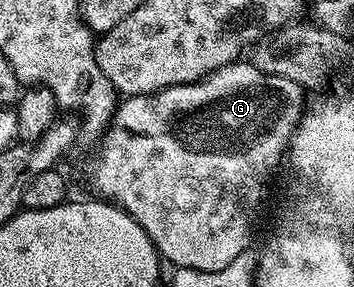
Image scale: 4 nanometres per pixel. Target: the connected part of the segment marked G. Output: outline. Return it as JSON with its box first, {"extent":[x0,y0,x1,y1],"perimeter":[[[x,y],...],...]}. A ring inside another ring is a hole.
{"extent":[91,61,305,271],"perimeter":[[[236,61],[225,65],[219,71],[206,75],[196,83],[185,85],[173,85],[166,87],[164,91],[155,91],[152,95],[132,95],[124,98],[116,106],[111,122],[107,124],[98,140],[99,152],[91,163],[91,183],[100,191],[104,200],[110,201],[123,208],[127,214],[133,216],[137,225],[145,229],[145,233],[153,241],[156,251],[164,260],[171,262],[172,268],[184,267],[185,269],[197,269],[198,271],[216,271],[225,269],[229,261],[233,261],[241,254],[244,254],[243,247],[243,223],[251,219],[251,214],[259,207],[263,199],[263,186],[267,178],[275,171],[279,158],[284,158],[289,147],[289,140],[300,119],[305,114],[305,102],[303,103],[304,88],[298,83],[289,81],[285,77],[266,75],[261,73],[250,61]]]}

